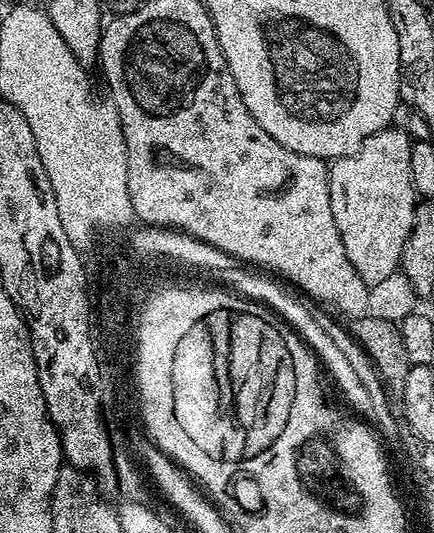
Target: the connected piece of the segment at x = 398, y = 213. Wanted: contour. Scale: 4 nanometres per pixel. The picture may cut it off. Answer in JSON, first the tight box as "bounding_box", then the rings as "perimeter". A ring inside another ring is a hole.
{"bounding_box":[328,125,418,285],"perimeter":[[[389,125],[366,137],[366,141],[362,141],[354,154],[335,160],[328,173],[330,209],[334,209],[334,225],[338,225],[338,233],[346,249],[346,257],[350,257],[350,265],[354,265],[358,277],[362,277],[362,281],[369,285],[390,277],[390,273],[398,270],[404,246],[412,232],[418,206],[418,196],[410,177],[412,145],[413,140],[404,129]]]}

